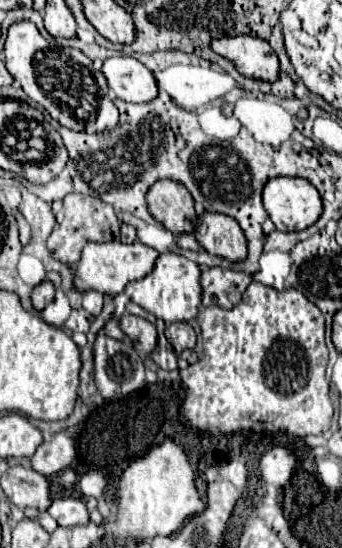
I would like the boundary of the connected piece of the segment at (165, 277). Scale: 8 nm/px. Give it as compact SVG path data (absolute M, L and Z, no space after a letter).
M167 252L161 254L155 262L155 268L143 276L141 280L129 282L125 288L125 294L129 300L151 312L155 318L165 320L167 324L171 322L187 322L197 316L199 306L201 306L201 284L199 284L199 266L185 256Z

